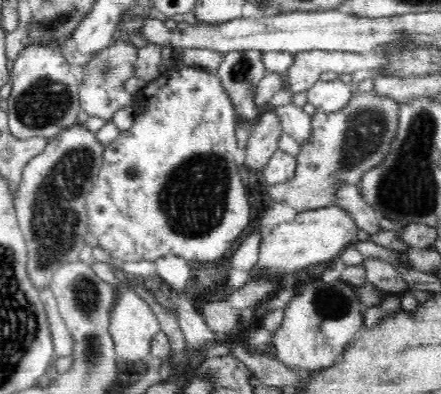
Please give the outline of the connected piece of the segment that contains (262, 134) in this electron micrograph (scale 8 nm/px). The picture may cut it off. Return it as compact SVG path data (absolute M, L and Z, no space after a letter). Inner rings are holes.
M272 111L261 114L253 123L247 145L244 165L249 169L261 169L278 150L279 135L284 133L280 118Z

